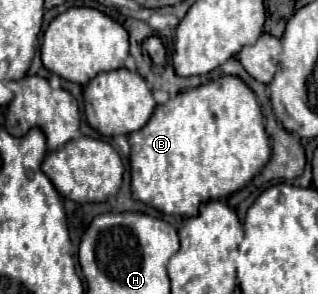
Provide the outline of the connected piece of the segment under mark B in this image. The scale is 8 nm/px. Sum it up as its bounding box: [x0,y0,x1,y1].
[128,75,270,217]

